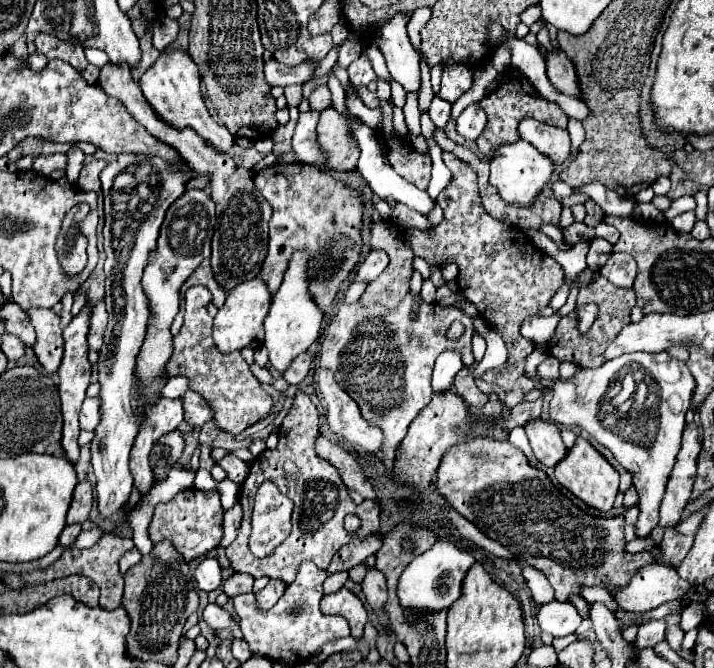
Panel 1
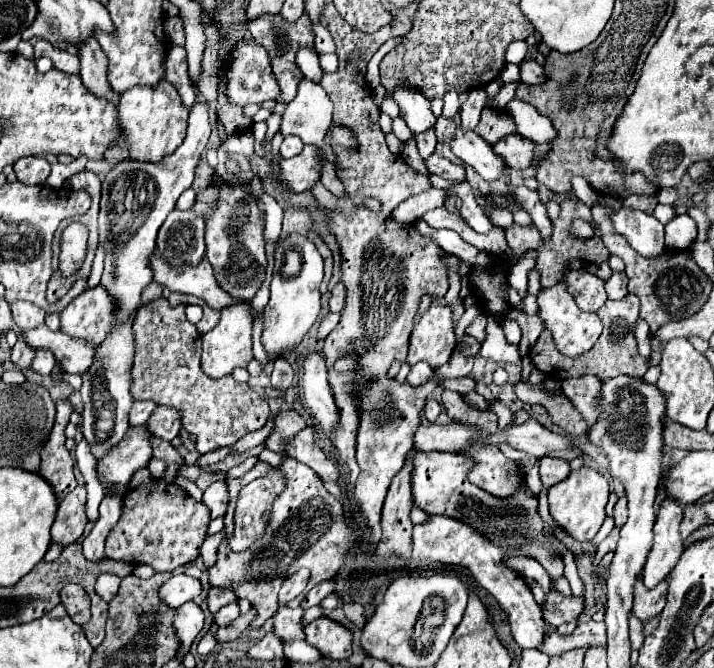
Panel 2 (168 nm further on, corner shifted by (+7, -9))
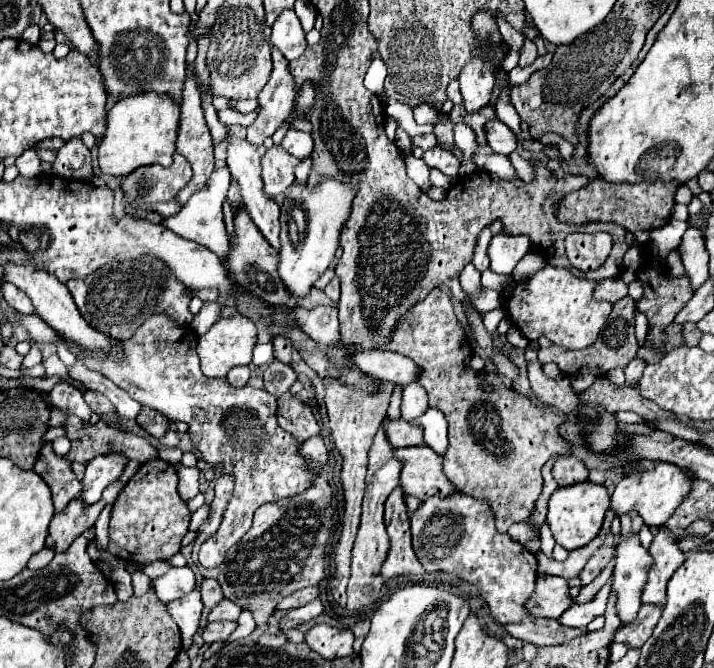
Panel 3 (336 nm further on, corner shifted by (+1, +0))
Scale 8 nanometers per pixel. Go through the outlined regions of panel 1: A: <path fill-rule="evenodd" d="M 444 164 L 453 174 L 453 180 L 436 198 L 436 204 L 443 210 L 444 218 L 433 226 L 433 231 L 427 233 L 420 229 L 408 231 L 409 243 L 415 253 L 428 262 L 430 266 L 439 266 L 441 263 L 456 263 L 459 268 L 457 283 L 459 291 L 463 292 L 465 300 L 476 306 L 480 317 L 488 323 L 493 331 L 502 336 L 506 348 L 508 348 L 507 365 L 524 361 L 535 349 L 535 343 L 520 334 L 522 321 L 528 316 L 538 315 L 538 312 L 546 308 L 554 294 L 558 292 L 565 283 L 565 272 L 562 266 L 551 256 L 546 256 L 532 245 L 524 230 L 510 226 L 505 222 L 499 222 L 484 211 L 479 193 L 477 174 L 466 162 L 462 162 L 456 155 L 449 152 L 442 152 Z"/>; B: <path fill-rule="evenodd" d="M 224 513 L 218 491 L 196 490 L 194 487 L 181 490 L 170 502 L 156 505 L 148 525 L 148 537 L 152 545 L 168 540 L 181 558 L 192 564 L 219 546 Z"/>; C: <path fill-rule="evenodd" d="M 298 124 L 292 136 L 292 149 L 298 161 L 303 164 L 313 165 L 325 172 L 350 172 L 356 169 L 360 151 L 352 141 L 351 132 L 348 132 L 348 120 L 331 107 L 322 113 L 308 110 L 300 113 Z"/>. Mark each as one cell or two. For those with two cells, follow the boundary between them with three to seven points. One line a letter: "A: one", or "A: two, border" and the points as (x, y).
A: one
B: one
C: two, border (320, 113), (315, 126), (316, 142), (318, 149), (325, 156), (325, 165), (329, 170)

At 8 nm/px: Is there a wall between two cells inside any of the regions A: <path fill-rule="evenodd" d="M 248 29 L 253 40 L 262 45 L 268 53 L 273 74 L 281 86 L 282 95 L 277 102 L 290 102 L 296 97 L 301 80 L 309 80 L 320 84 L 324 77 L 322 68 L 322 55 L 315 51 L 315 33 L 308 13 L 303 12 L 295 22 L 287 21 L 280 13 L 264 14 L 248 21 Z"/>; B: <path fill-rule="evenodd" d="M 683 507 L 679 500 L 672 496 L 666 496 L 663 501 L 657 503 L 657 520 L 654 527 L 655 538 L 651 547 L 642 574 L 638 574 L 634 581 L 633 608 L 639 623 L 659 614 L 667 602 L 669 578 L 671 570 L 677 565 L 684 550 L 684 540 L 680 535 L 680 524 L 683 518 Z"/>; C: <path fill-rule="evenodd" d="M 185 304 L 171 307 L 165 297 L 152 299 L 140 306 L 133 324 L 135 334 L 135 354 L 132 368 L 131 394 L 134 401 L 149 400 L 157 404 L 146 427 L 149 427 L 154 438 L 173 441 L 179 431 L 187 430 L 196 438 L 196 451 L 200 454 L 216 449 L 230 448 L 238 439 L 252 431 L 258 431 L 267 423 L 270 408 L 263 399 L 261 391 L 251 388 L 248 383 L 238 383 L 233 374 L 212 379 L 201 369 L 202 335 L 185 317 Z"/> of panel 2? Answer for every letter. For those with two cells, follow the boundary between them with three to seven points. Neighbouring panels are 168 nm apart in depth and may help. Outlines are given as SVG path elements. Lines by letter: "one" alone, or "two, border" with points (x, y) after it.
A: two, border (314, 50), (308, 47), (300, 47), (296, 51), (296, 64), (304, 79)
B: two, border (642, 573), (642, 580), (648, 587), (657, 584), (665, 576), (669, 576)
C: two, border (158, 406), (160, 404), (173, 406), (181, 415), (182, 427)

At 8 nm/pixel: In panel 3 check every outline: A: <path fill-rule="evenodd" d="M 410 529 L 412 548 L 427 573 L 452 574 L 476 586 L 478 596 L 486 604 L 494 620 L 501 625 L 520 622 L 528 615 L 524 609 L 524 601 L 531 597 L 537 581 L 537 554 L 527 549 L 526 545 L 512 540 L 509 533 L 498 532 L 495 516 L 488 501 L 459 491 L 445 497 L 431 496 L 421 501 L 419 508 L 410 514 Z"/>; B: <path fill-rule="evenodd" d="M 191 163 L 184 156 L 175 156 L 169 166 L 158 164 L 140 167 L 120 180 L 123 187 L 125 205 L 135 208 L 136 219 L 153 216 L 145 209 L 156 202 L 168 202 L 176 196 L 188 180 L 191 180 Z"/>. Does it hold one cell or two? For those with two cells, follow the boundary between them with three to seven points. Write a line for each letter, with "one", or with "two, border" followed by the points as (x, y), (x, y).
A: one
B: one

